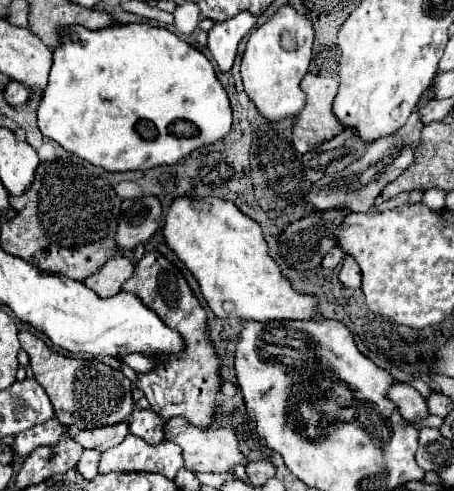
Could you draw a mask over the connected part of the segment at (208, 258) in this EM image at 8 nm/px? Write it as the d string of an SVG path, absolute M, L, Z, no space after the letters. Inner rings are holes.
M186 197L176 199L170 215L166 215L164 237L170 249L198 279L202 295L216 317L254 321L316 319L318 297L294 289L292 281L270 257L260 225L234 203L216 197L206 197L196 203Z

